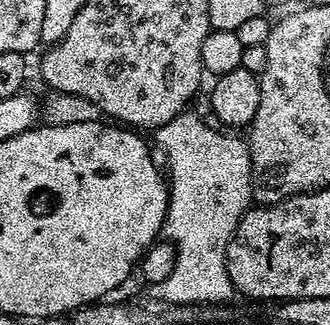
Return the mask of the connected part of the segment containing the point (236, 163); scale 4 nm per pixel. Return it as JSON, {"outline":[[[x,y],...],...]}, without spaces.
{"outline":[[[185,110],[170,122],[155,129],[154,136],[164,147],[164,156],[168,159],[166,172],[170,177],[168,213],[164,219],[162,232],[175,244],[176,260],[174,271],[169,278],[149,285],[148,294],[153,300],[165,301],[167,304],[216,306],[229,303],[228,300],[235,295],[236,291],[233,283],[230,282],[229,270],[226,266],[226,250],[238,222],[253,203],[252,159],[247,139],[240,137],[239,140],[236,137],[239,135],[229,134],[219,127],[216,128],[211,128],[202,117],[195,116],[192,110]]]}

